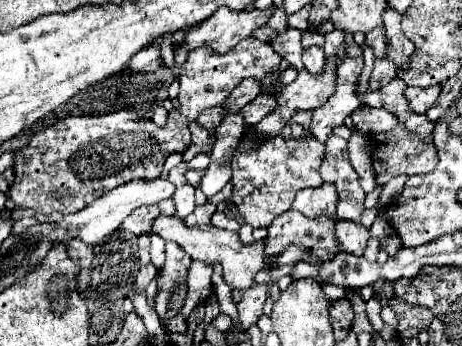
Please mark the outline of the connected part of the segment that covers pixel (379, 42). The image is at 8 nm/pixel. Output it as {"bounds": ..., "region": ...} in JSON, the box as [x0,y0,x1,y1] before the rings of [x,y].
{"bounds":[365,29,387,57],"region":[[[379,29],[379,31],[369,31],[367,33],[367,39],[365,39],[377,57],[385,57],[385,47],[387,47],[387,39],[385,39],[385,31]]]}

